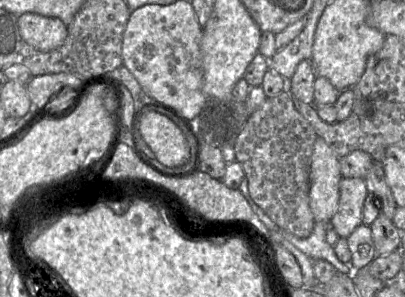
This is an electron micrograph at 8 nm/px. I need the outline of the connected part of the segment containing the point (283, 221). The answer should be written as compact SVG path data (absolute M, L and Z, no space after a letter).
M285 89L275 97L267 97L264 104L249 115L234 139L236 161L244 170L251 198L281 229L299 238L310 236L315 224L309 205L309 191L311 156L317 137L310 123L295 109L292 95Z

